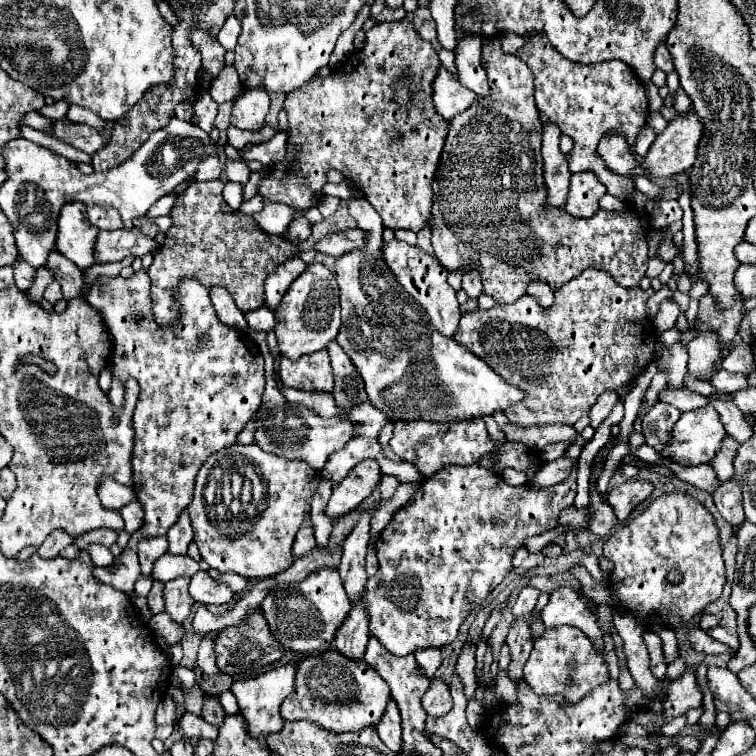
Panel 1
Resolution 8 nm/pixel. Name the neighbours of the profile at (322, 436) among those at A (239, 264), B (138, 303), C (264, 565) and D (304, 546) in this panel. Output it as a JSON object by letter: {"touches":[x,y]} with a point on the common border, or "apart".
{"A":"apart","B":{"touches":[260,403]},"C":{"touches":[286,457]},"D":"apart"}

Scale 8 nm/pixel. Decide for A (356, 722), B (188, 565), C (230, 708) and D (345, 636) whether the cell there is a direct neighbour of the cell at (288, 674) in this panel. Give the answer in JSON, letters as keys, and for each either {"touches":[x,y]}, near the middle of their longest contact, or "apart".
{"A":{"touches":[288,695]},"B":"apart","C":{"touches":[236,701]},"D":"apart"}

